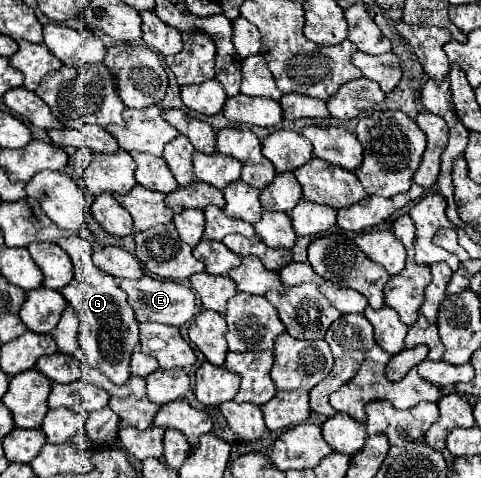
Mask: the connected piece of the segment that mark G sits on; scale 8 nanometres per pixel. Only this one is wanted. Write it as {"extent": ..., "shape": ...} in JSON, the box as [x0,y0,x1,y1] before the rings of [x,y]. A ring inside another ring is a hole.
{"extent":[57,238,139,384],"shape":[[[63,238],[57,244],[65,248],[75,262],[75,276],[67,286],[61,288],[61,294],[73,306],[81,320],[79,338],[81,348],[85,350],[85,362],[101,370],[111,382],[123,384],[131,376],[129,372],[131,354],[139,344],[139,324],[135,320],[133,308],[129,306],[125,292],[119,288],[115,278],[111,274],[105,274],[93,264],[89,242],[81,238]]]}

